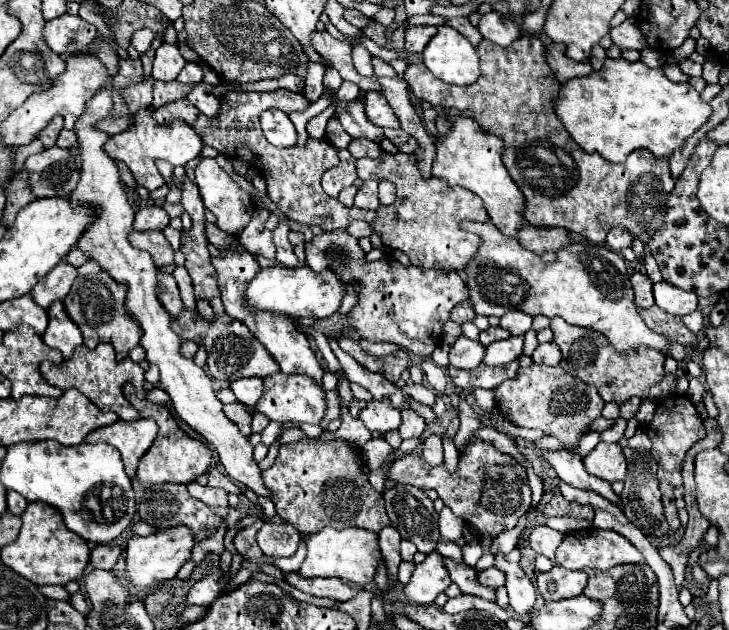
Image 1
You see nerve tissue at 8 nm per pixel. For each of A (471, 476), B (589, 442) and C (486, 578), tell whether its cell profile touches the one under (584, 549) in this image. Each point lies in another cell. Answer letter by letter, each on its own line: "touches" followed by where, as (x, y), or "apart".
A: apart
B: apart
C: apart

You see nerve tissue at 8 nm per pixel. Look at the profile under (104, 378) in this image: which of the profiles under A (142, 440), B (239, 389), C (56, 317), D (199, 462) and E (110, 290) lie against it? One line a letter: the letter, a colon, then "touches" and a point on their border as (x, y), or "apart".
A: touches (128, 420)
B: apart
C: touches (72, 352)
D: touches (134, 390)
E: touches (109, 344)

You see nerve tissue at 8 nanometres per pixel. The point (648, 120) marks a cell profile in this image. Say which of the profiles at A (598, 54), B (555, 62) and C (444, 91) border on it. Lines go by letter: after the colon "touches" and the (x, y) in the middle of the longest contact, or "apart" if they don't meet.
A: touches (601, 67)
B: touches (577, 77)
C: touches (596, 152)

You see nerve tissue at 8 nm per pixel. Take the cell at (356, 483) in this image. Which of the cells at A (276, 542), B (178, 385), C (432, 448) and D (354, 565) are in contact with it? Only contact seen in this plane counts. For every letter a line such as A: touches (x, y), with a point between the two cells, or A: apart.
A: touches (294, 527)
B: touches (266, 486)
C: apart
D: touches (343, 528)

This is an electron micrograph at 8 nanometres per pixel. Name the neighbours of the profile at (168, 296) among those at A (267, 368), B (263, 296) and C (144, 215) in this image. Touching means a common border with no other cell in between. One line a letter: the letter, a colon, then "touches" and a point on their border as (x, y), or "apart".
A: touches (179, 313)
B: apart
C: apart

